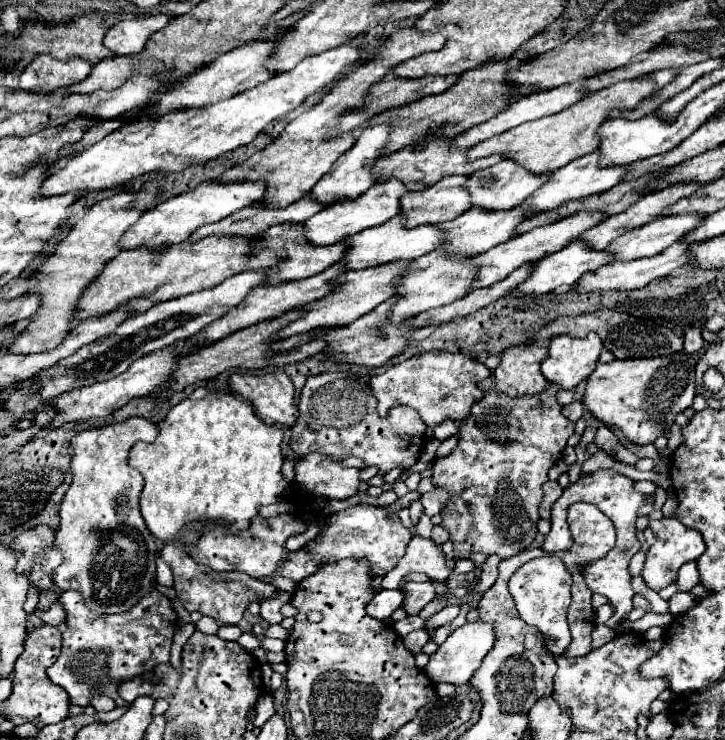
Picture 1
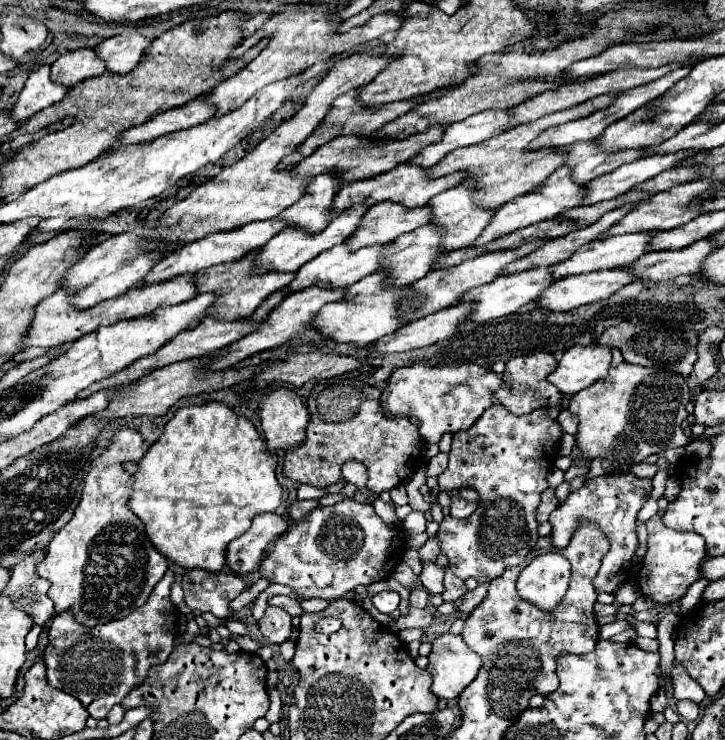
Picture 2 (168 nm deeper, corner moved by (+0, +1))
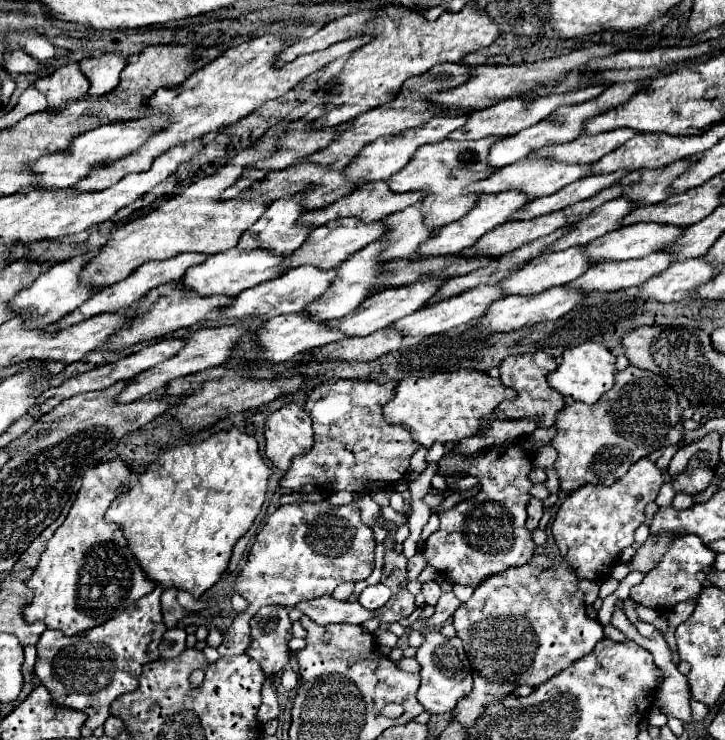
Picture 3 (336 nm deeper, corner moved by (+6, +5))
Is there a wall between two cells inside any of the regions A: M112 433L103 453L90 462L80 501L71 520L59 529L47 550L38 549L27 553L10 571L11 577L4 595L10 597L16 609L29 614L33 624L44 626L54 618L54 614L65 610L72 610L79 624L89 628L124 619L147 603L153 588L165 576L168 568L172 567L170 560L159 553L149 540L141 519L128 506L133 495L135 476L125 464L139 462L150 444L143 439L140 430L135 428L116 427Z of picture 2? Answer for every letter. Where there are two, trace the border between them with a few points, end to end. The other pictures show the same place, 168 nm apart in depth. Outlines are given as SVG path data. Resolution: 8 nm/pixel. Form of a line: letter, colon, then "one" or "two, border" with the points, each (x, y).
A: two, border (44, 550), (42, 560), (35, 570), (49, 583), (46, 594), (52, 601), (56, 613)

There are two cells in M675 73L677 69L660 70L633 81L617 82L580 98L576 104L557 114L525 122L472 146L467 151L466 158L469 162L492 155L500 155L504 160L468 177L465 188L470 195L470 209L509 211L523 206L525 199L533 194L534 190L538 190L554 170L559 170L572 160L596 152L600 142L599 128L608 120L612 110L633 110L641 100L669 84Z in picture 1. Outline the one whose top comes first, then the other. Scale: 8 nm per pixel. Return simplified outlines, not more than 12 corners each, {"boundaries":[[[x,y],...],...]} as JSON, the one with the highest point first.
{"boundaries":[[[677,69],[612,84],[557,114],[479,142],[548,174],[596,152],[612,110],[633,110]],[[513,160],[479,170],[465,188],[470,209],[521,207],[550,173]]]}

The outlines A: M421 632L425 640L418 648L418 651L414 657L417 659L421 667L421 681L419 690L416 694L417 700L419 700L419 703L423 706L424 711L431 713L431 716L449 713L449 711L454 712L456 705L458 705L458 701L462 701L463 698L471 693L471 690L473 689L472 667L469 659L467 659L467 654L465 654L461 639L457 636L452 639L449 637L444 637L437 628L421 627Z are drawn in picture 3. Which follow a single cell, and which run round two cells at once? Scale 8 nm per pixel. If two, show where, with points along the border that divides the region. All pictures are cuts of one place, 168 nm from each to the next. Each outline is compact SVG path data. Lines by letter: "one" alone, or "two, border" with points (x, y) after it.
A: one

